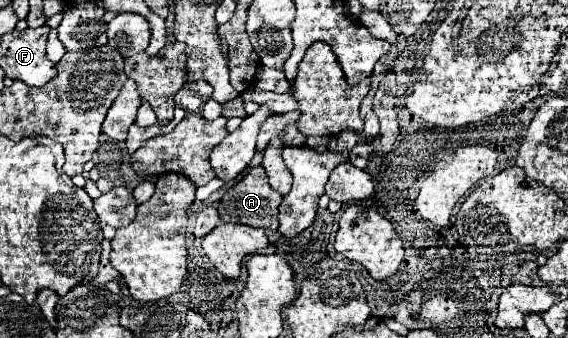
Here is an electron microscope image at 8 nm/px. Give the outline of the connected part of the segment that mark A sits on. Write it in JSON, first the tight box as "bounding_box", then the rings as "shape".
{"bounding_box":[217,165,281,237],"shape":[[[255,165],[245,173],[245,177],[239,183],[235,183],[231,189],[225,191],[225,195],[217,203],[217,211],[219,211],[219,217],[227,223],[263,227],[267,231],[267,235],[271,237],[273,233],[277,233],[277,227],[279,227],[279,215],[277,215],[279,203],[281,203],[281,195],[269,187],[265,169],[261,165]]]}

